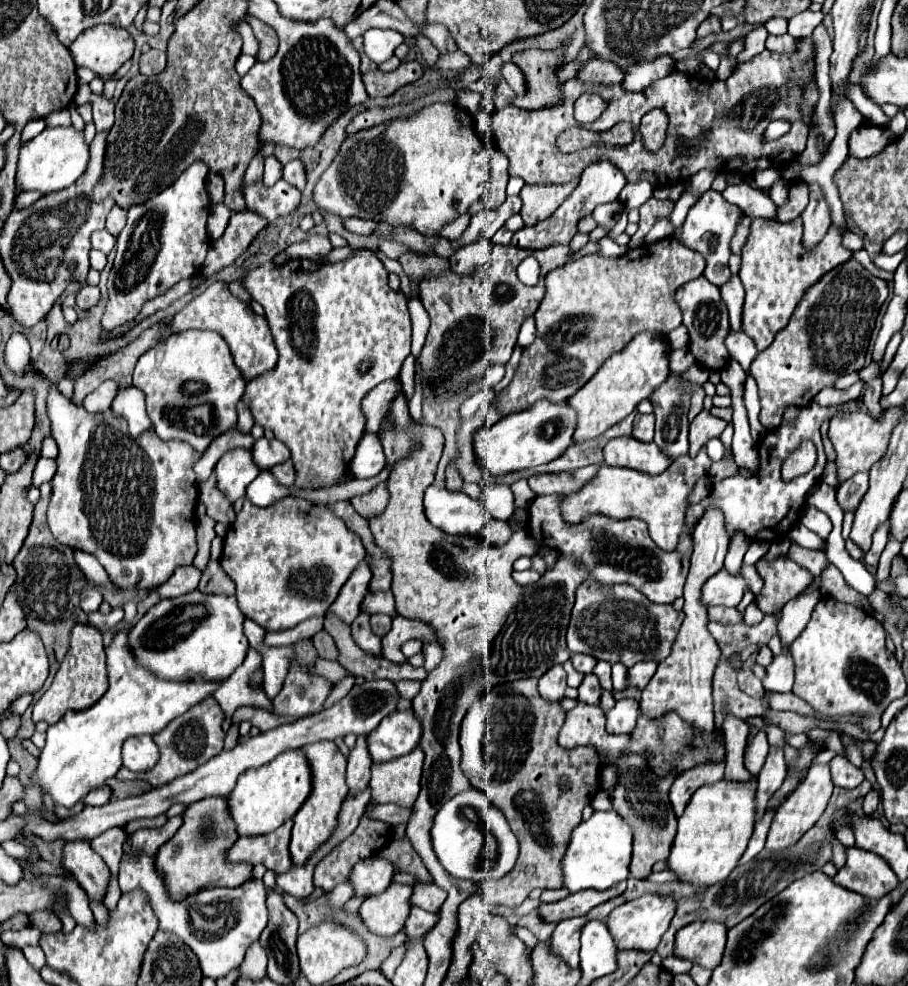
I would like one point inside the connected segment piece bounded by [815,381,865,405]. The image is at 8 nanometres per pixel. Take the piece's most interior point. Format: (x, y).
(830, 396)

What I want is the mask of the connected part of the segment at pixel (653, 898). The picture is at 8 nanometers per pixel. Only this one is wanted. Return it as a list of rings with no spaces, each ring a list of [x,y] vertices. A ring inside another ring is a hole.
[[[641,895],[633,901],[627,901],[619,907],[615,907],[607,917],[607,927],[617,943],[617,949],[637,949],[637,951],[655,951],[663,933],[669,927],[669,921],[673,919],[675,905],[671,897],[661,895]]]

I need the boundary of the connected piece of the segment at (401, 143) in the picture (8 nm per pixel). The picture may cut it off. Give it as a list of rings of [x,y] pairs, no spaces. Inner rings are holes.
[[[433,103],[407,119],[395,119],[371,129],[363,129],[355,135],[347,135],[337,157],[319,177],[313,189],[313,201],[319,209],[345,217],[363,217],[373,221],[385,221],[393,227],[411,225],[423,235],[439,233],[461,213],[467,213],[469,205],[485,193],[489,179],[487,147],[477,133],[475,117],[453,103]],[[421,199],[421,207],[411,207],[411,201]]]

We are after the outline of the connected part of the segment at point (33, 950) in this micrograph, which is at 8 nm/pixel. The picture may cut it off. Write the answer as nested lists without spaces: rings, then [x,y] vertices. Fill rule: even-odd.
[[[35,945],[35,947],[23,947],[23,953],[25,953],[25,957],[27,957],[27,961],[31,963],[31,967],[33,969],[41,969],[43,965],[45,965],[45,953],[43,953],[43,949],[39,947],[39,945]]]

